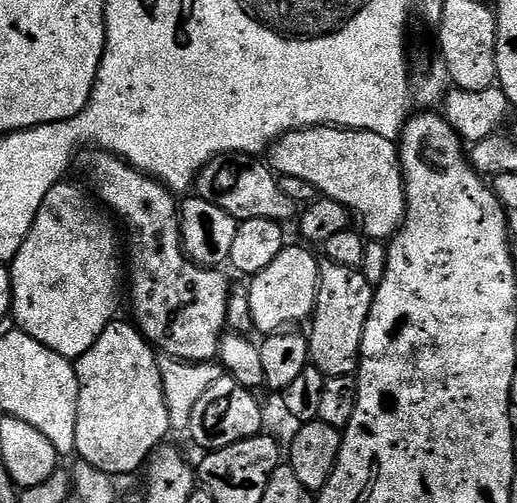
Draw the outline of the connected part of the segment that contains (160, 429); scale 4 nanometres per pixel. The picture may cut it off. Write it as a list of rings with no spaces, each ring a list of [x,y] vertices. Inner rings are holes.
[[[120,320],[111,321],[105,328],[105,332],[101,332],[101,336],[97,340],[97,344],[93,344],[93,348],[89,348],[89,352],[85,352],[75,362],[75,371],[77,372],[77,384],[79,385],[79,395],[77,396],[77,444],[75,445],[75,454],[82,461],[87,462],[93,468],[97,468],[101,472],[112,476],[120,476],[119,474],[131,474],[134,470],[142,471],[145,463],[150,459],[151,455],[164,445],[166,434],[171,430],[169,420],[169,408],[166,407],[165,396],[163,395],[161,372],[159,371],[159,358],[150,342],[139,333],[139,327],[130,321],[119,322]]]

